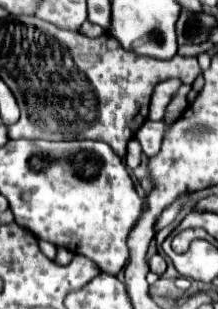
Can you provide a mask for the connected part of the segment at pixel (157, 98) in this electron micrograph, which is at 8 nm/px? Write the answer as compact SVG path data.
M171 79L171 81L163 81L155 87L153 95L151 95L151 105L149 105L149 119L153 121L161 121L163 119L163 113L165 113L165 107L167 103L171 101L171 95L179 89L179 83L177 79Z

